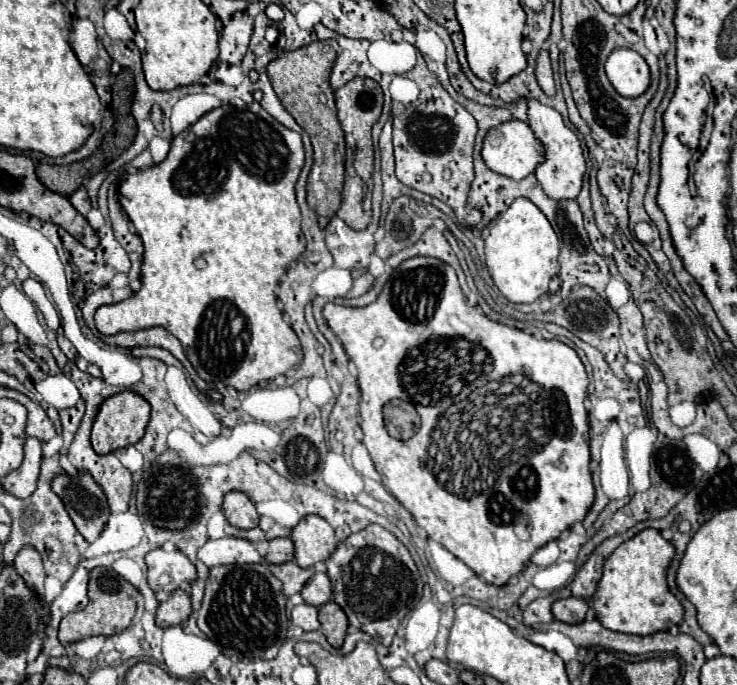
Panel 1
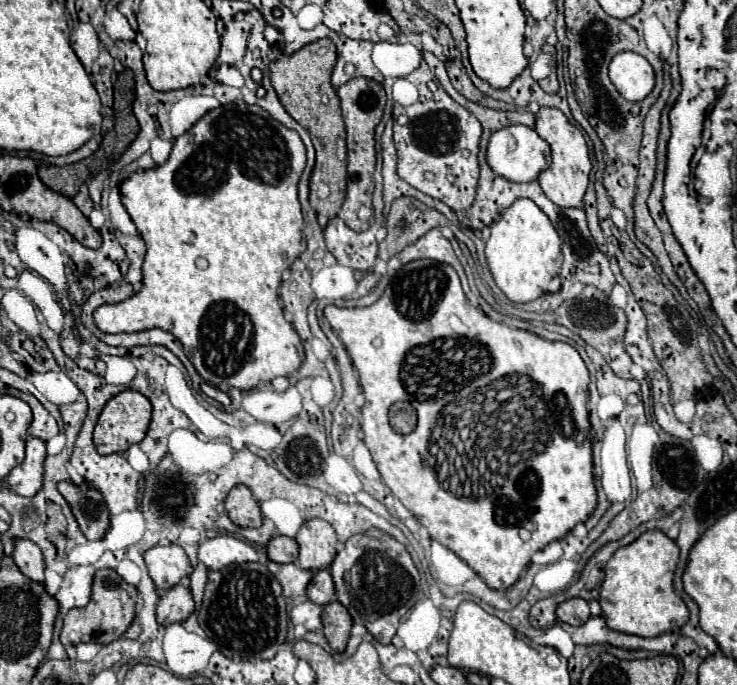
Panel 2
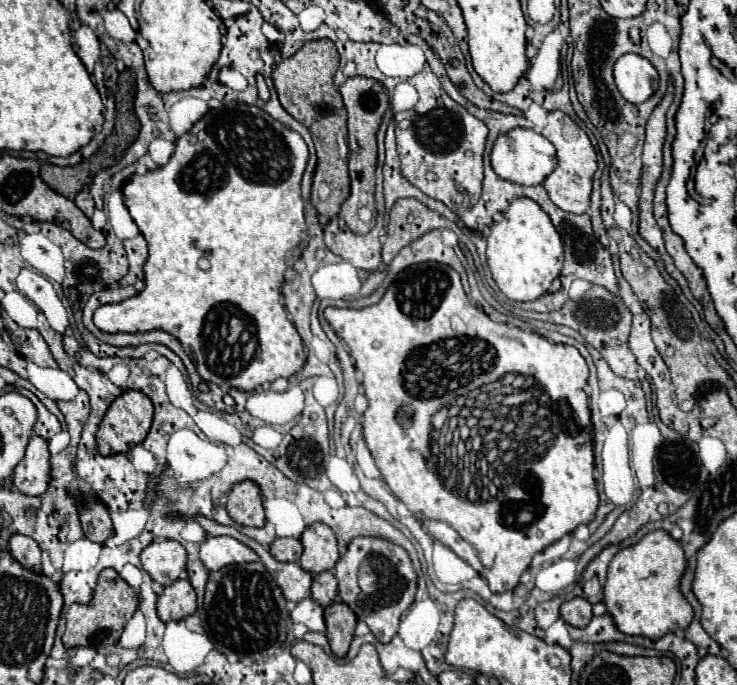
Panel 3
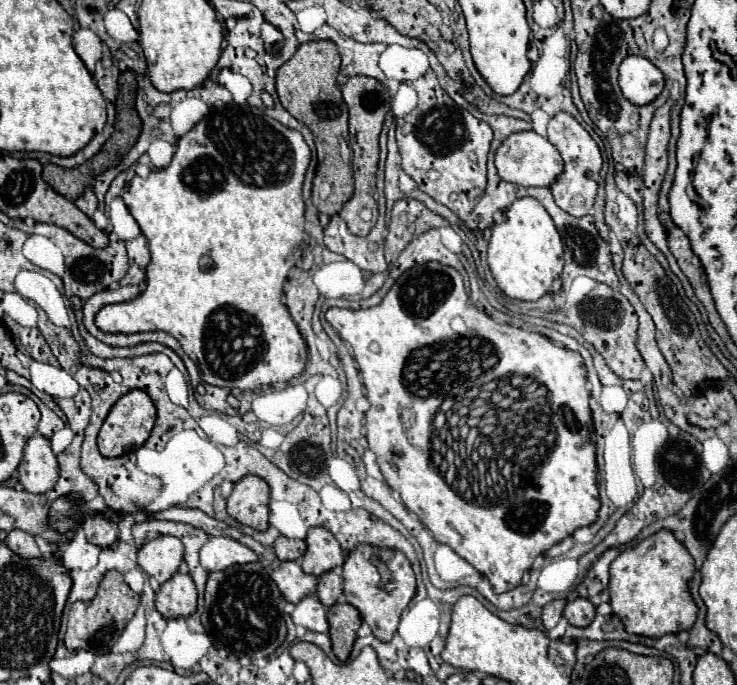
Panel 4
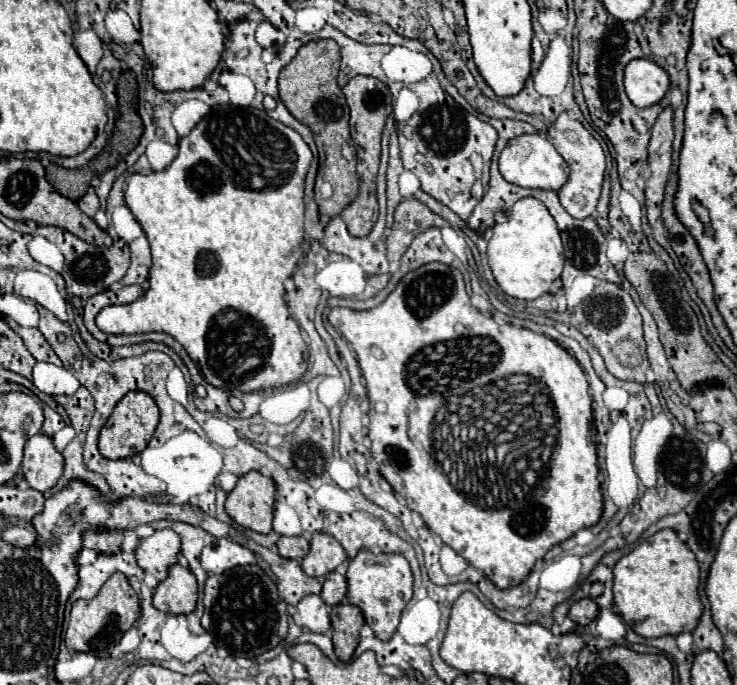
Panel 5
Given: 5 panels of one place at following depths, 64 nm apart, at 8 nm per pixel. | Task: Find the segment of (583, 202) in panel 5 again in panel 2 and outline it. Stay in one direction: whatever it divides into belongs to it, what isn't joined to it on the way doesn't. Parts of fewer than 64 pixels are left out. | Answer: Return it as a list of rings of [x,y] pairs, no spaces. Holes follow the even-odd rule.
[[[540,108],[536,114],[534,130],[550,144],[552,150],[552,164],[538,176],[544,194],[558,206],[582,206],[582,196],[588,186],[588,174],[592,170],[592,164],[580,128],[572,126],[558,108]]]

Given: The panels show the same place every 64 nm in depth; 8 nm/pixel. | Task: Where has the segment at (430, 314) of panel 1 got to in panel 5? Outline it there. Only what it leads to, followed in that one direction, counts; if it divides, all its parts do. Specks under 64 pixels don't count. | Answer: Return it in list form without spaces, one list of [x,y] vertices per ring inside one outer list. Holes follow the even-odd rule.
[[[430,262],[418,270],[408,272],[398,286],[388,294],[388,298],[372,310],[350,310],[350,308],[332,308],[328,322],[340,330],[340,334],[352,344],[358,356],[362,376],[366,378],[368,400],[370,400],[370,426],[368,438],[372,440],[372,456],[380,466],[380,474],[392,486],[398,502],[408,506],[412,512],[418,512],[426,526],[440,536],[444,544],[454,548],[462,558],[466,558],[474,568],[482,570],[496,588],[518,586],[526,574],[530,574],[534,562],[544,558],[544,554],[574,536],[576,530],[594,526],[602,516],[602,494],[596,468],[596,444],[592,438],[592,398],[588,394],[588,382],[582,366],[576,358],[560,348],[552,338],[536,334],[526,328],[516,328],[512,324],[496,324],[492,316],[478,312],[466,294],[464,278],[456,268],[450,268],[440,262]]]

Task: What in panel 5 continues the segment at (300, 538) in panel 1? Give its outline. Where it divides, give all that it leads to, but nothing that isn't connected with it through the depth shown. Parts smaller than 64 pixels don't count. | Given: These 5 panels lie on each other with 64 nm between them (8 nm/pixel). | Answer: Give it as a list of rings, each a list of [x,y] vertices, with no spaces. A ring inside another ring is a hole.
[[[314,532],[310,540],[310,552],[302,560],[302,568],[308,576],[322,578],[336,570],[346,560],[346,554],[336,538],[324,532]]]

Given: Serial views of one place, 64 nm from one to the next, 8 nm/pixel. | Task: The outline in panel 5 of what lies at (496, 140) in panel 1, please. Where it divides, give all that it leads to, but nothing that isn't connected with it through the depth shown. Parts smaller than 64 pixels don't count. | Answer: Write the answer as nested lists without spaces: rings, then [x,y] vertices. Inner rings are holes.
[[[520,134],[516,138],[512,138],[506,148],[500,154],[500,174],[516,184],[516,186],[524,186],[524,188],[542,188],[542,190],[558,190],[566,180],[568,180],[568,164],[564,162],[564,158],[556,152],[556,148],[550,144],[550,140],[546,140],[542,134]]]

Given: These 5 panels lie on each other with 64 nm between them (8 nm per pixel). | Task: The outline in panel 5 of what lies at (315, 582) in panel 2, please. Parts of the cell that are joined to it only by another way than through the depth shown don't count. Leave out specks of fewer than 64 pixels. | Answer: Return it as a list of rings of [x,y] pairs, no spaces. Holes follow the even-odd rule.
[[[330,572],[324,582],[322,582],[322,592],[320,598],[328,604],[328,606],[336,606],[344,600],[346,596],[346,578],[338,572]]]

